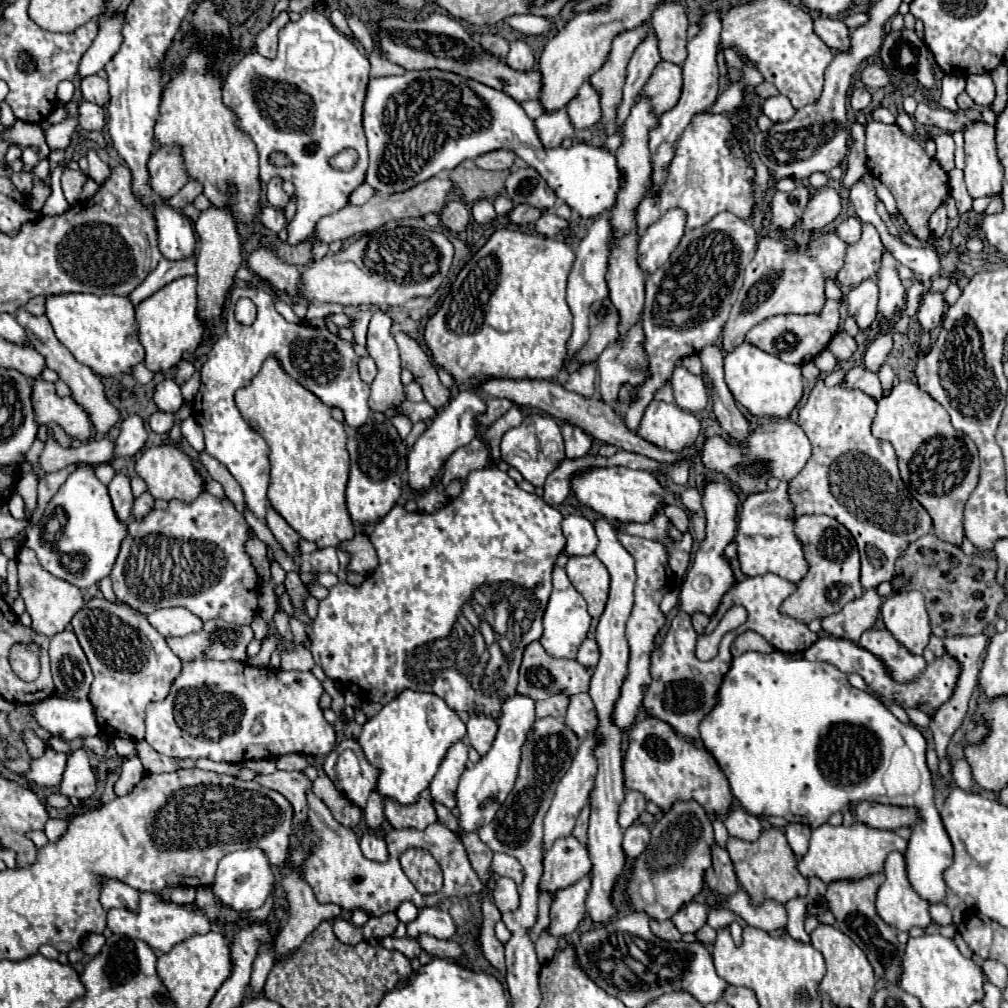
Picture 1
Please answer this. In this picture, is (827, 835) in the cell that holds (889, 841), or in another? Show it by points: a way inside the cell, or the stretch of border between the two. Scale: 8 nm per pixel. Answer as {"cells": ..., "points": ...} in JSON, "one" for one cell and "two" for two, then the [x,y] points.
{"cells":"one","points":[[857,841]]}

